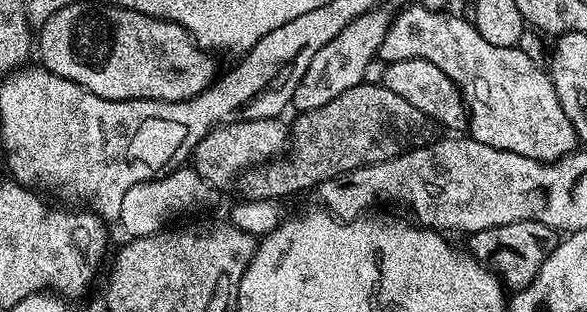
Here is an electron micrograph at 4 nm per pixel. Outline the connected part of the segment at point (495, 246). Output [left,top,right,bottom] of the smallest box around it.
[468,220,559,289]

